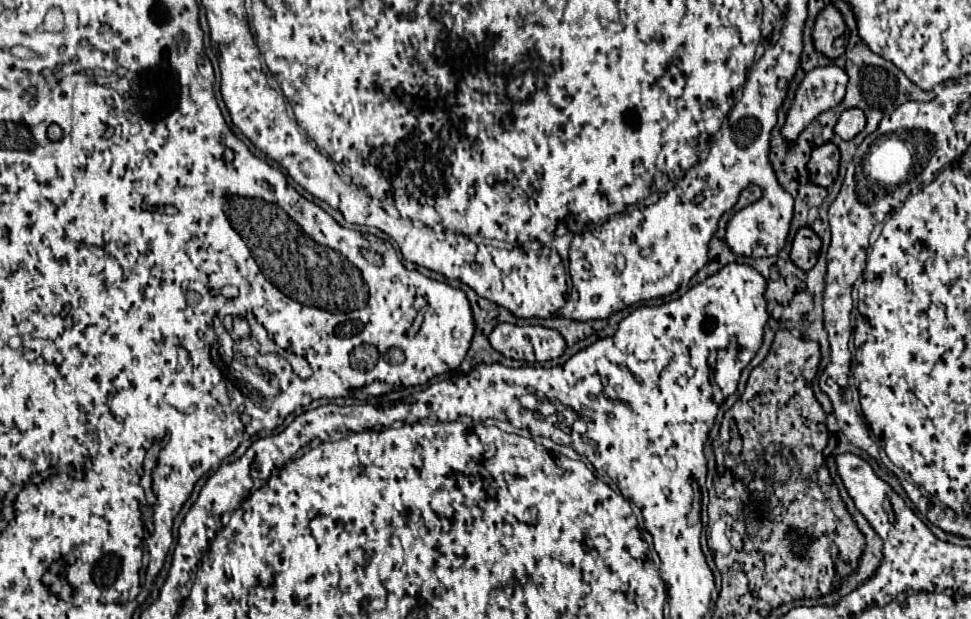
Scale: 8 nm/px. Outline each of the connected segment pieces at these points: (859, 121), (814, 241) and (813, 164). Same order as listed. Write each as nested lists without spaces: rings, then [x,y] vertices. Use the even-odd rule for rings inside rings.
[[[843,110],[837,126],[835,126],[835,132],[837,136],[841,136],[843,140],[851,140],[853,136],[857,136],[865,126],[865,118],[863,118],[863,110]]]
[[[801,228],[795,234],[793,248],[791,248],[791,260],[801,268],[801,270],[811,270],[817,262],[821,250],[821,238],[811,230],[811,228]]]
[[[825,142],[823,146],[817,146],[811,152],[811,160],[807,164],[807,168],[811,172],[811,180],[815,184],[827,188],[835,180],[835,176],[837,176],[839,160],[841,160],[839,148],[833,142]]]

